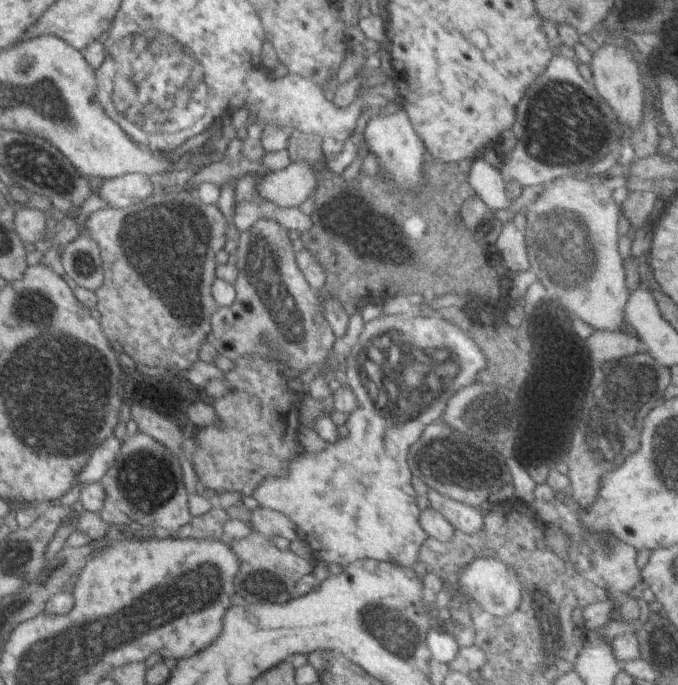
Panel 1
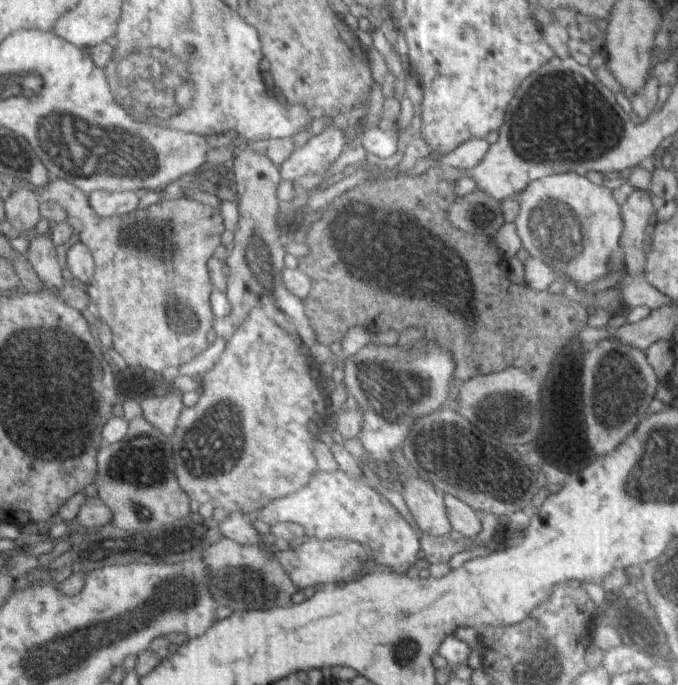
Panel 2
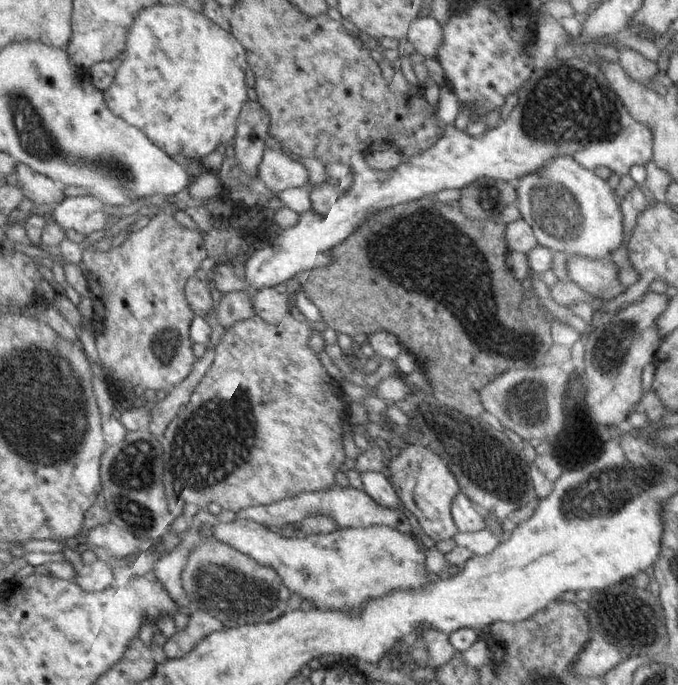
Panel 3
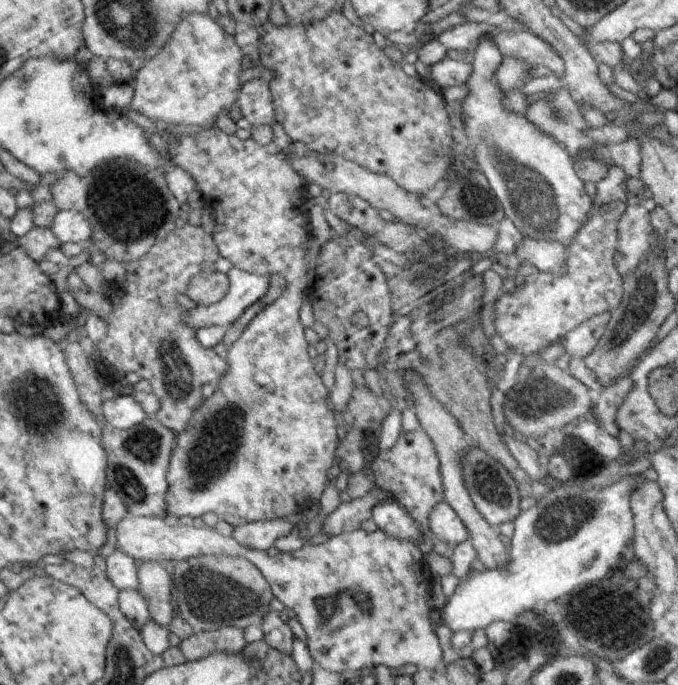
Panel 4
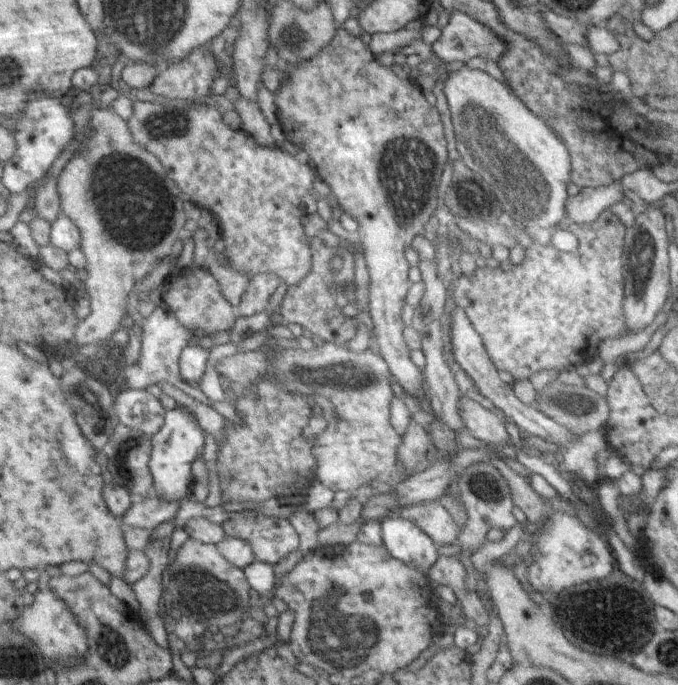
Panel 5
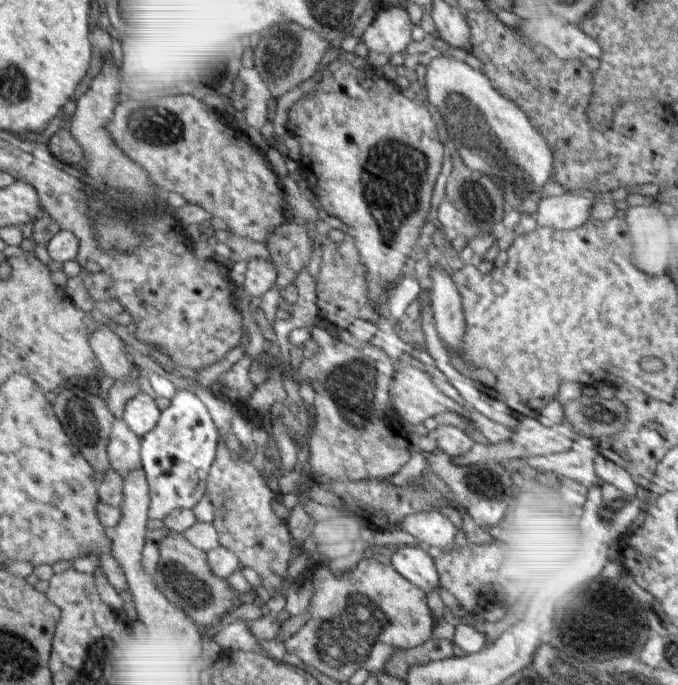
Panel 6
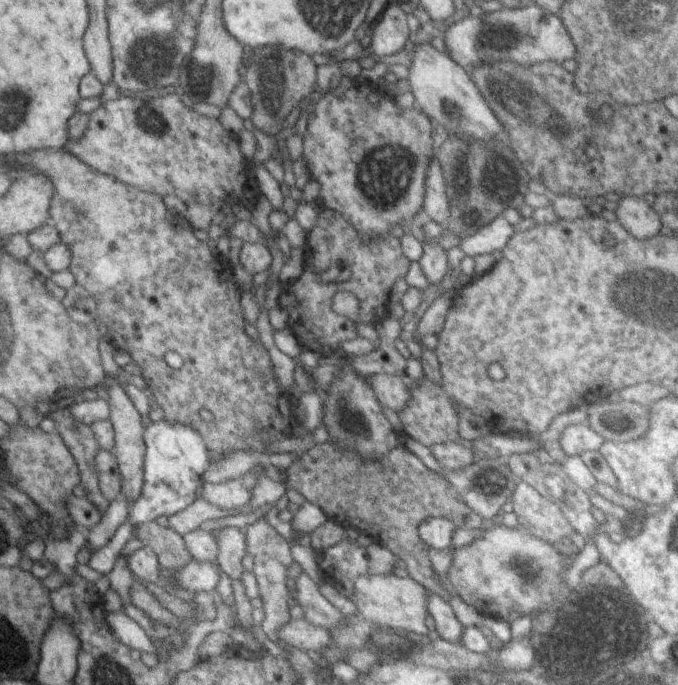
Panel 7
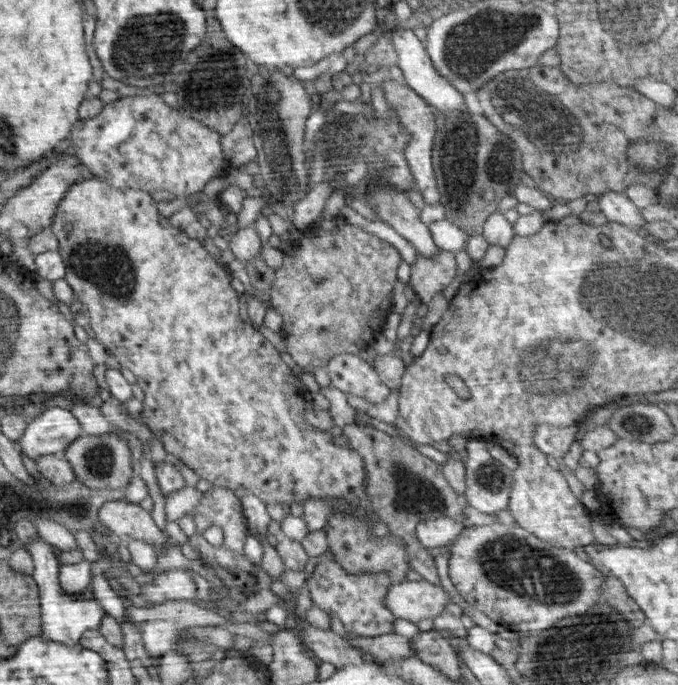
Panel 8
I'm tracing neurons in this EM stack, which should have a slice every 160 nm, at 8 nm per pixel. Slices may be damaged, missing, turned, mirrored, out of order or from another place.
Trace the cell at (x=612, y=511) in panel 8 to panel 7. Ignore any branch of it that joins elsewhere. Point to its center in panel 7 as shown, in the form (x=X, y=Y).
(x=643, y=469)

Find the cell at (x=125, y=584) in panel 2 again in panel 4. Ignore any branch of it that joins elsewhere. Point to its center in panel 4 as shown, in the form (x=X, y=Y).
(x=56, y=641)

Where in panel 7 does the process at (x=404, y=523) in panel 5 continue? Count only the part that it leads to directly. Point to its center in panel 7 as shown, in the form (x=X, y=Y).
(x=446, y=624)

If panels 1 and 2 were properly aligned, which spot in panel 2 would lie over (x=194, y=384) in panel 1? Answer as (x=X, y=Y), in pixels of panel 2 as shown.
(x=194, y=384)

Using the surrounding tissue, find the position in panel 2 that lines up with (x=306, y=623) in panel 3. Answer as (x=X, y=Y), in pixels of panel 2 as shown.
(x=302, y=627)

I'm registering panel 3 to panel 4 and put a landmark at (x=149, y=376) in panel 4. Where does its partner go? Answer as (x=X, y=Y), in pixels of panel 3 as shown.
(x=143, y=386)

